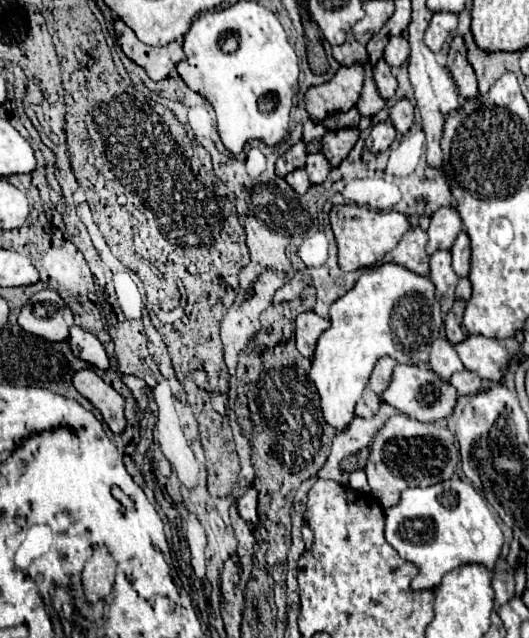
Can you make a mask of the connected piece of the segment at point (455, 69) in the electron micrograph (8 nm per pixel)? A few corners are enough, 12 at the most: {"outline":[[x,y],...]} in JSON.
{"outline":[[454,37],[446,67],[466,101],[478,97],[462,37]]}

